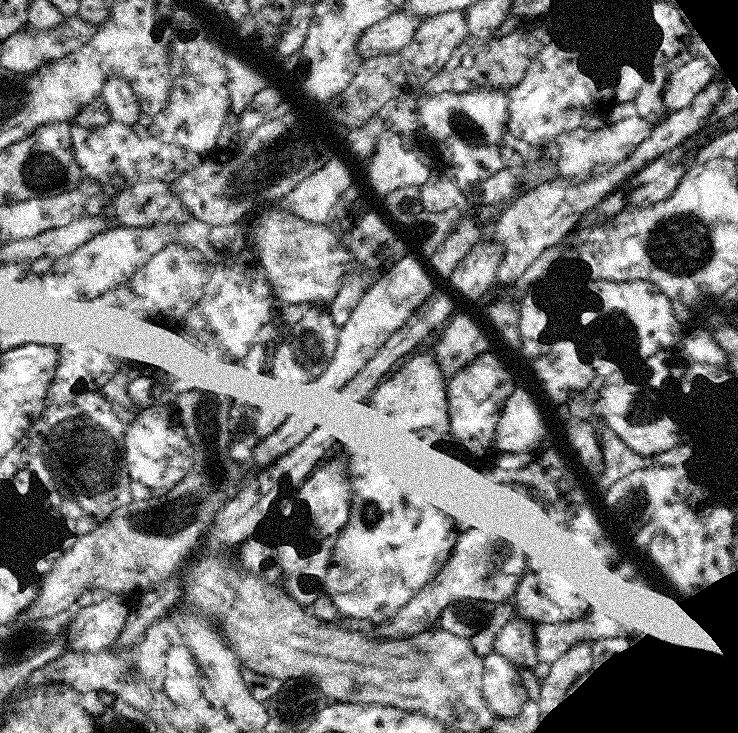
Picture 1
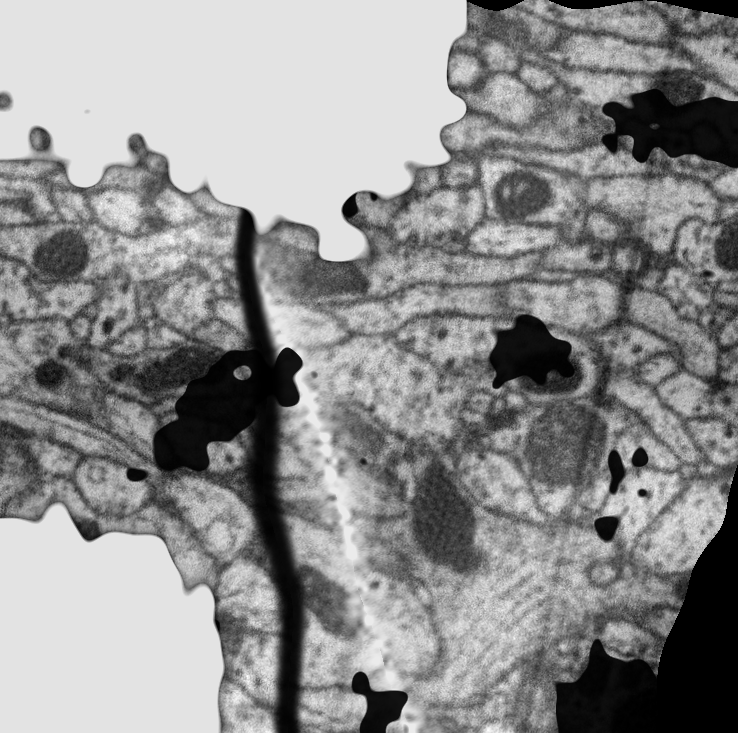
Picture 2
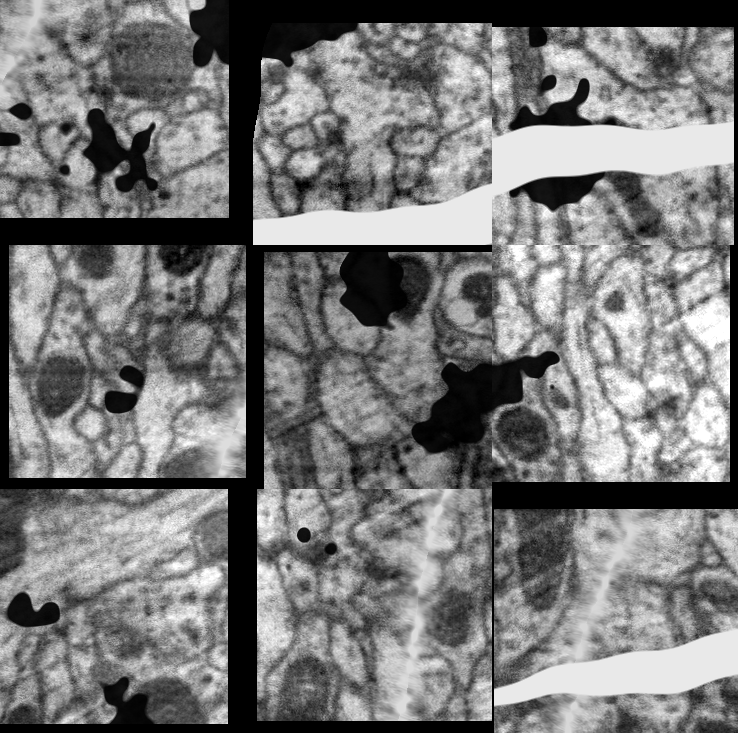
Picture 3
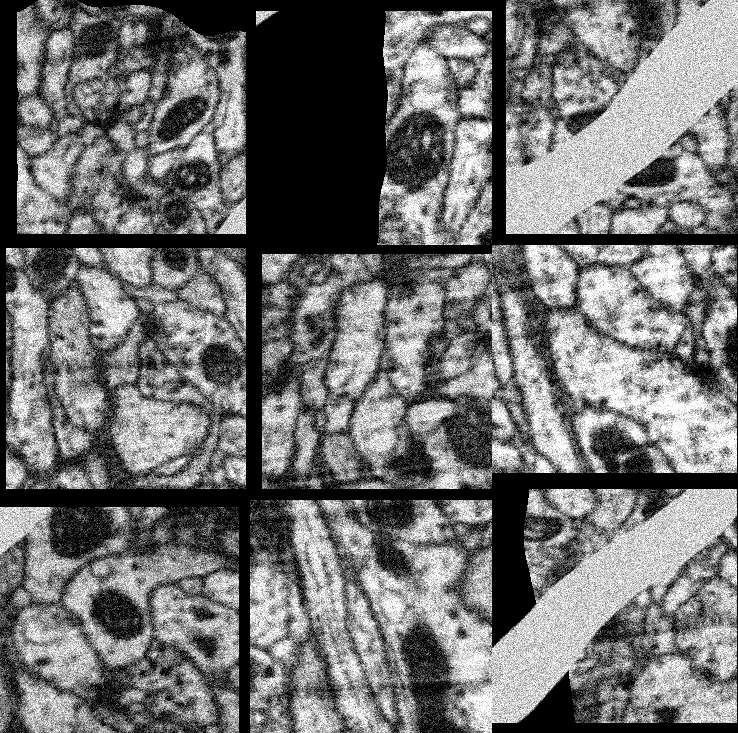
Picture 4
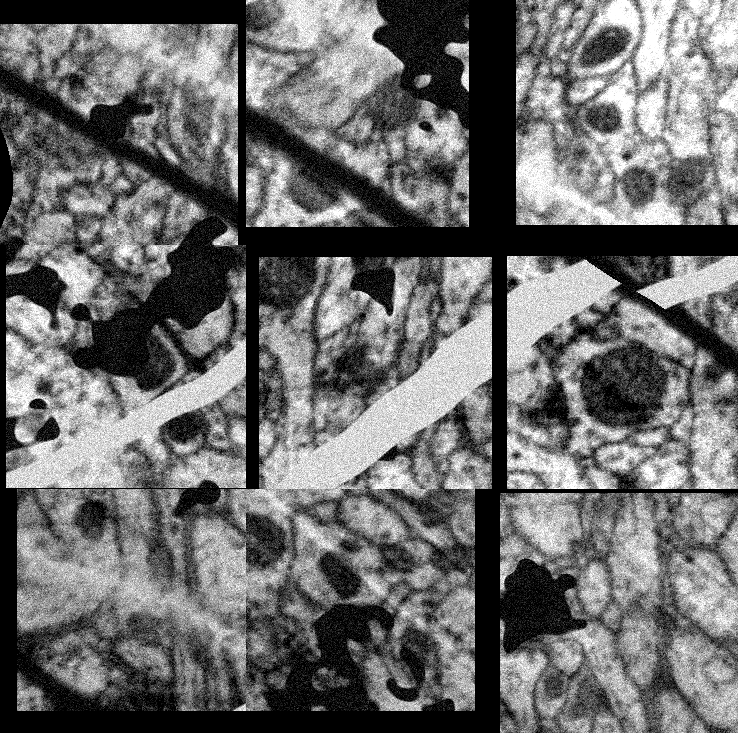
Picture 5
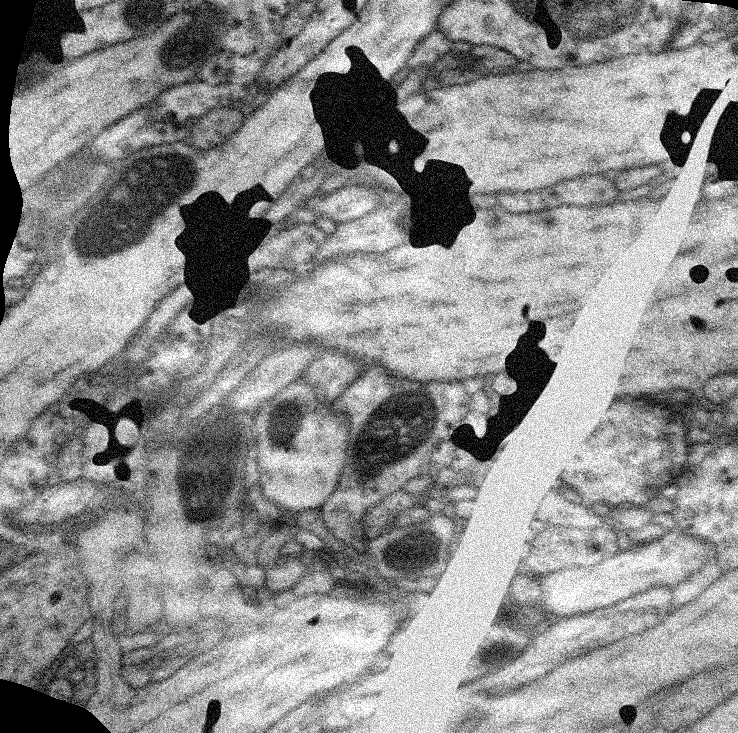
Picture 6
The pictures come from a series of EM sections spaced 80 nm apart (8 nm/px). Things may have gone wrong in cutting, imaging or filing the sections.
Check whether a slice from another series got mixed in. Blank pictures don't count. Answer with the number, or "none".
6

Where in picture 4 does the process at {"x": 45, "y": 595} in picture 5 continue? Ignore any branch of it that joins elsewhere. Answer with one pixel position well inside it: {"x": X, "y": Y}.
{"x": 147, "y": 433}

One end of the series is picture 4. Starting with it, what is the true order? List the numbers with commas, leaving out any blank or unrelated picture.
4, 5, 1, 3, 2

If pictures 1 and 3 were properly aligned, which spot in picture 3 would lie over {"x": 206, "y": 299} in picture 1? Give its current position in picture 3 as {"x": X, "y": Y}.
{"x": 614, "y": 645}

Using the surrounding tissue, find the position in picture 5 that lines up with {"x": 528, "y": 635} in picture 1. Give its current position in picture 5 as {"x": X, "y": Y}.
{"x": 240, "y": 391}

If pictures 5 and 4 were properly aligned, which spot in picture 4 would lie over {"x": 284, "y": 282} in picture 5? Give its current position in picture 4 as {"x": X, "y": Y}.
{"x": 413, "y": 163}

